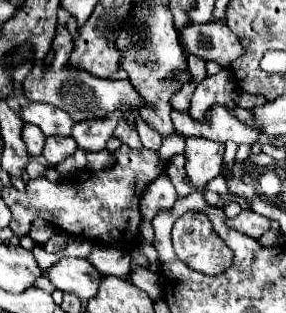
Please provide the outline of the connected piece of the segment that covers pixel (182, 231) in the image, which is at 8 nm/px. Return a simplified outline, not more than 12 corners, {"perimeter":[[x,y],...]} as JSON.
{"perimeter":[[203,213],[175,223],[173,247],[185,265],[221,273],[233,259]]}

